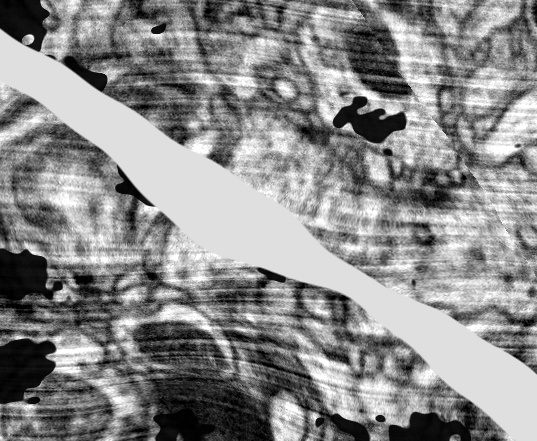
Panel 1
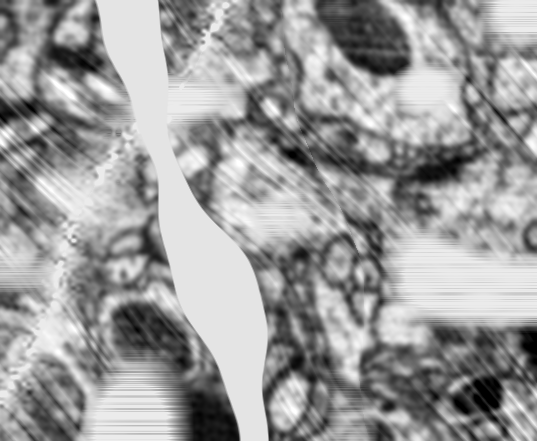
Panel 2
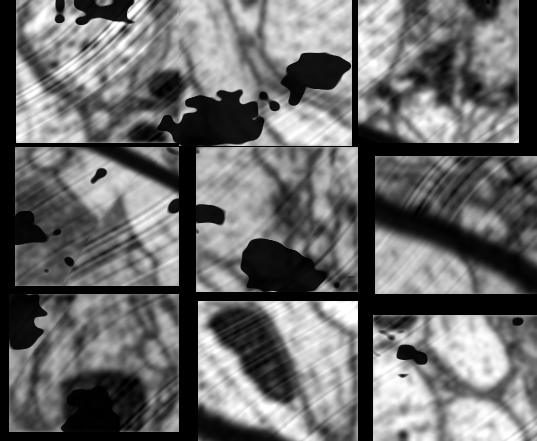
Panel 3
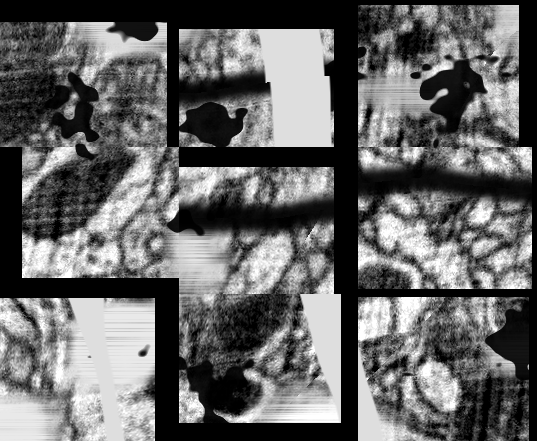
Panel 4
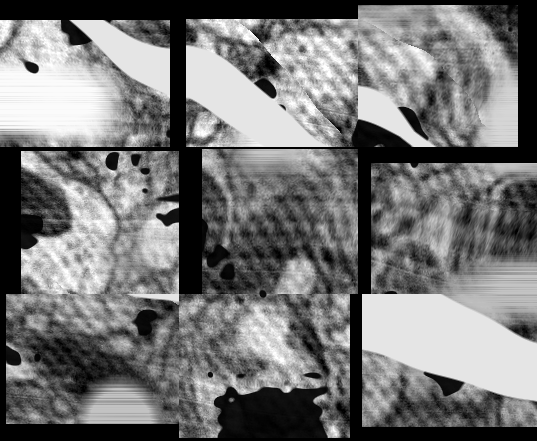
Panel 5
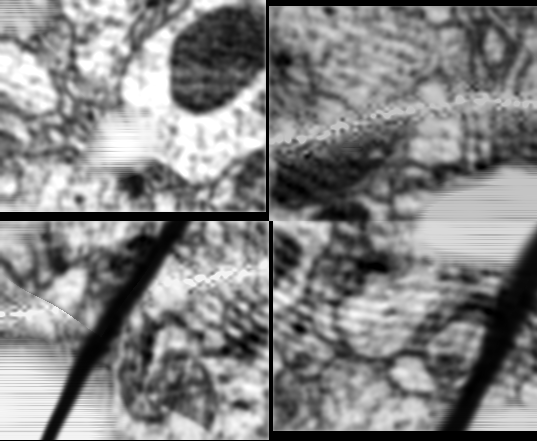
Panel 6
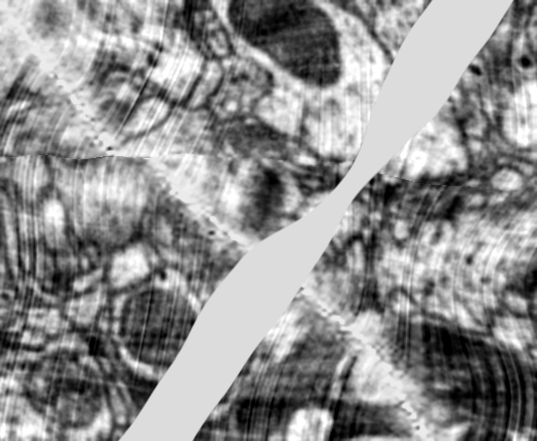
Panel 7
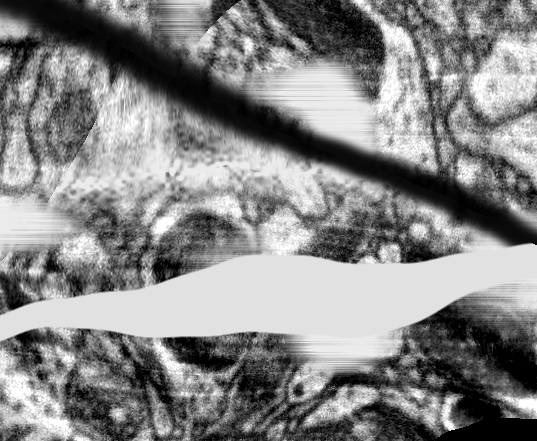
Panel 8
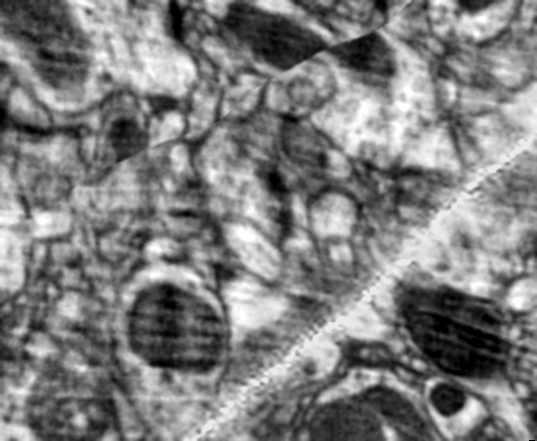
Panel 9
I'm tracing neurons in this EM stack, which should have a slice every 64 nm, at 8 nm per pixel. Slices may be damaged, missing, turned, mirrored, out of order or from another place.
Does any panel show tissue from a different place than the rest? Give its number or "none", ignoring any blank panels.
3

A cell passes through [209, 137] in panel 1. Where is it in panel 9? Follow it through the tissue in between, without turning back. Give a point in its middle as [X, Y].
[166, 130]

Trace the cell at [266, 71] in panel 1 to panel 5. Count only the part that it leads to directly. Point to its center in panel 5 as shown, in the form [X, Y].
[460, 110]

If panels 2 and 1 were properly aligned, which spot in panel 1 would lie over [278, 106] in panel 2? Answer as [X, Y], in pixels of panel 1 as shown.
[292, 88]

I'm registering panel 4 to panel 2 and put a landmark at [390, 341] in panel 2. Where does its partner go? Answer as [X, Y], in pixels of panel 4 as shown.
[366, 337]

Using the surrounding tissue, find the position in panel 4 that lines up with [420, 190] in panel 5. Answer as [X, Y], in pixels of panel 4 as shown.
[488, 284]

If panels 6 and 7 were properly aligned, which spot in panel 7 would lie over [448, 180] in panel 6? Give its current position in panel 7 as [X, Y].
[389, 419]

